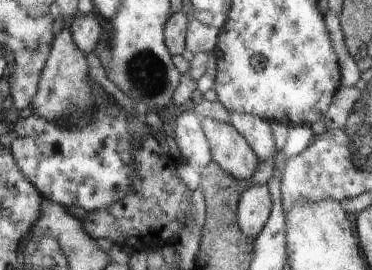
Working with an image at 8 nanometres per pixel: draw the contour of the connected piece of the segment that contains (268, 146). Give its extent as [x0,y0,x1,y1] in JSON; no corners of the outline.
[229,113,276,161]

